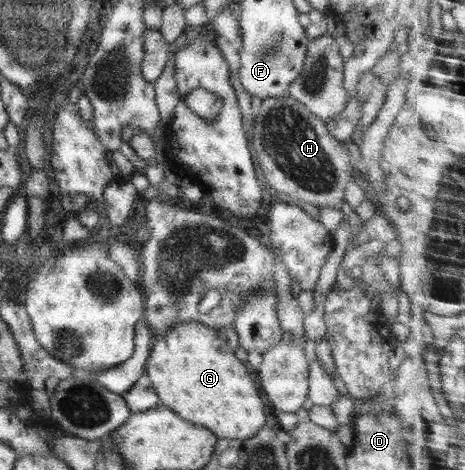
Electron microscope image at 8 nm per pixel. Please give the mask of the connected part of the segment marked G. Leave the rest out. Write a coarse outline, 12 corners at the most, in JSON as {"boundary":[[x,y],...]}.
{"boundary":[[202,322],[152,341],[145,374],[219,439],[266,424],[255,374]]}

